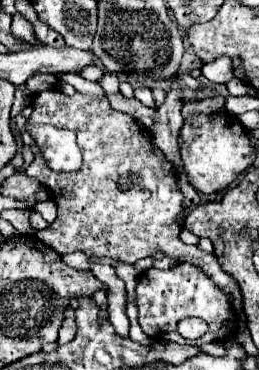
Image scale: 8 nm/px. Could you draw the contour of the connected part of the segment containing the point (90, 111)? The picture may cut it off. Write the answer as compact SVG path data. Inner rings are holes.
M47 89L33 97L33 113L27 121L75 131L77 145L83 153L83 167L79 171L53 171L41 153L37 153L33 163L25 169L27 177L49 187L61 209L61 215L57 215L45 231L37 233L45 245L61 255L83 251L93 257L113 257L131 265L137 259L163 251L169 257L179 257L179 261L199 265L199 269L231 297L233 307L241 309L237 281L221 269L217 257L201 251L197 245L185 245L179 239L183 193L177 187L175 167L165 159L163 151L151 143L151 133L139 127L131 115L115 111L105 97L91 99L85 93L69 97L63 91Z

